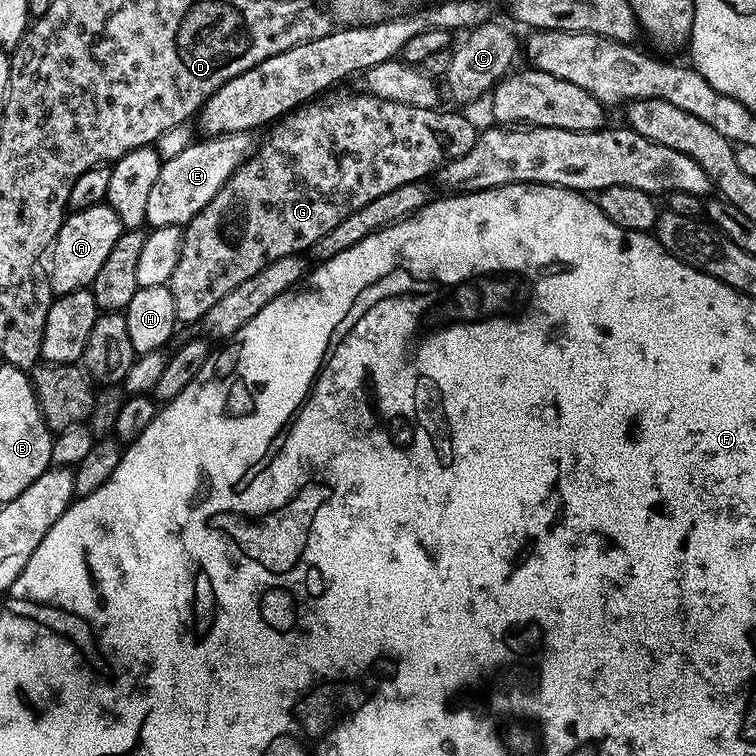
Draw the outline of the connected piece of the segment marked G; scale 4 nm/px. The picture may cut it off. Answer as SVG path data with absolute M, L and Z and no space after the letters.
M371 94L359 95L344 96L341 100L328 100L325 104L317 103L315 106L305 107L303 110L289 115L279 125L281 128L277 132L270 133L268 141L261 148L259 145L258 150L253 151L250 159L242 167L236 169L235 174L222 186L222 190L218 190L218 194L214 194L214 198L210 198L210 202L206 202L206 206L202 206L200 213L190 223L183 225L178 266L174 266L174 274L167 282L170 294L174 294L174 314L181 325L195 325L204 317L206 310L210 310L210 306L214 306L223 296L230 294L230 290L234 290L234 286L246 282L246 278L254 278L254 274L258 274L258 270L262 270L270 262L274 262L278 258L307 253L318 242L318 238L322 238L322 234L334 230L334 226L338 226L338 222L342 222L342 218L346 218L354 210L366 206L366 202L374 202L374 198L379 198L381 194L394 190L394 186L406 186L406 182L428 178L432 171L433 175L445 164L456 160L462 154L466 154L470 150L470 146L474 146L478 128L475 128L466 117L459 116L456 112L440 112L439 107L415 108L383 100Z

